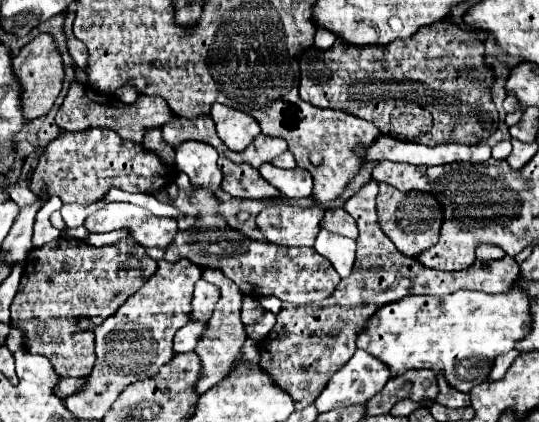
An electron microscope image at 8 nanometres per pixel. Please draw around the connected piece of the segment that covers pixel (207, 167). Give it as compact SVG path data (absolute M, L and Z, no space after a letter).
M185 141L175 149L177 167L189 175L193 187L211 187L221 201L229 201L229 193L221 189L221 171L217 167L217 151L203 141Z

